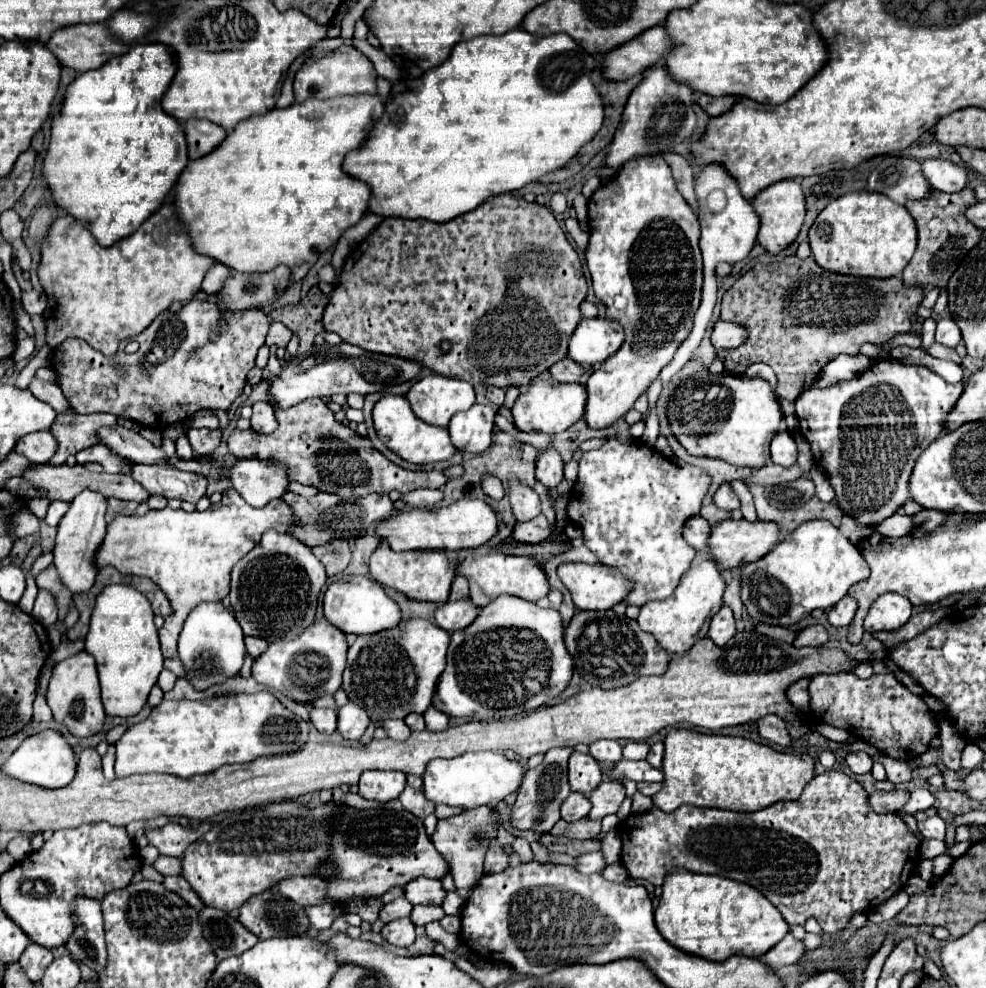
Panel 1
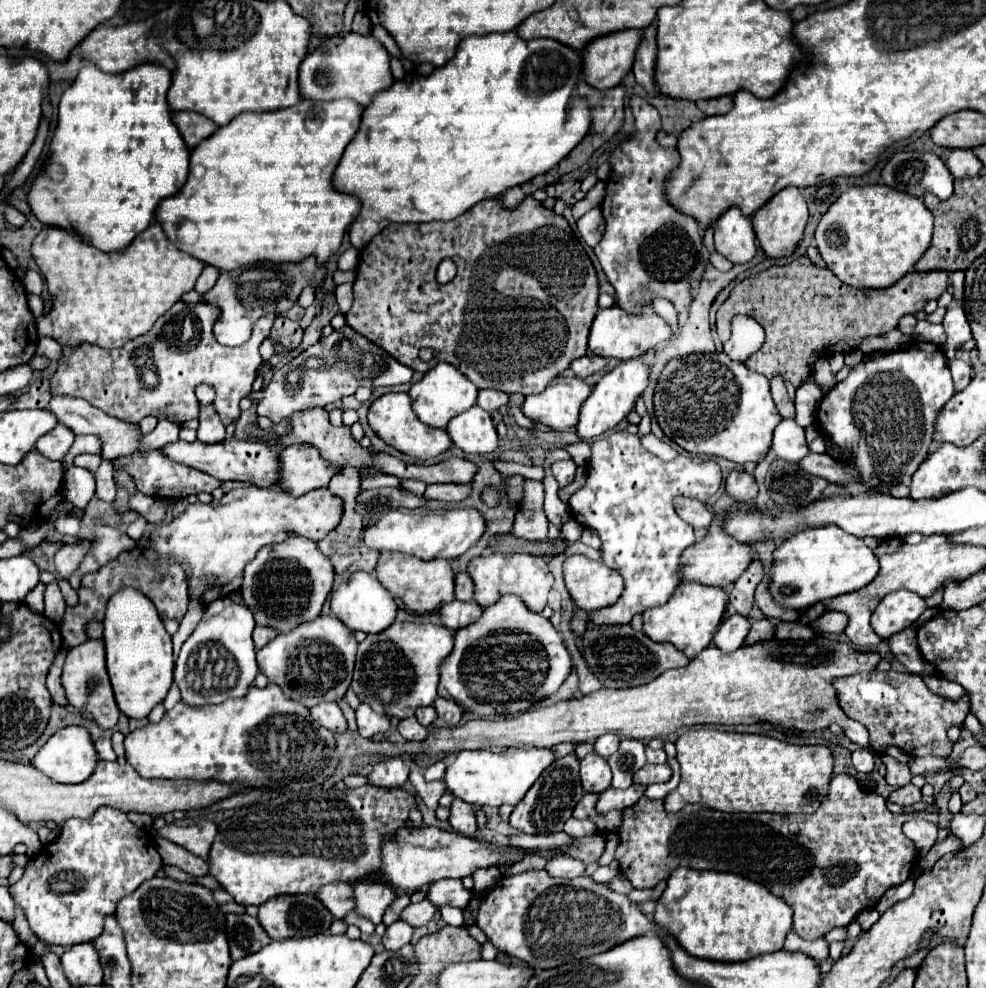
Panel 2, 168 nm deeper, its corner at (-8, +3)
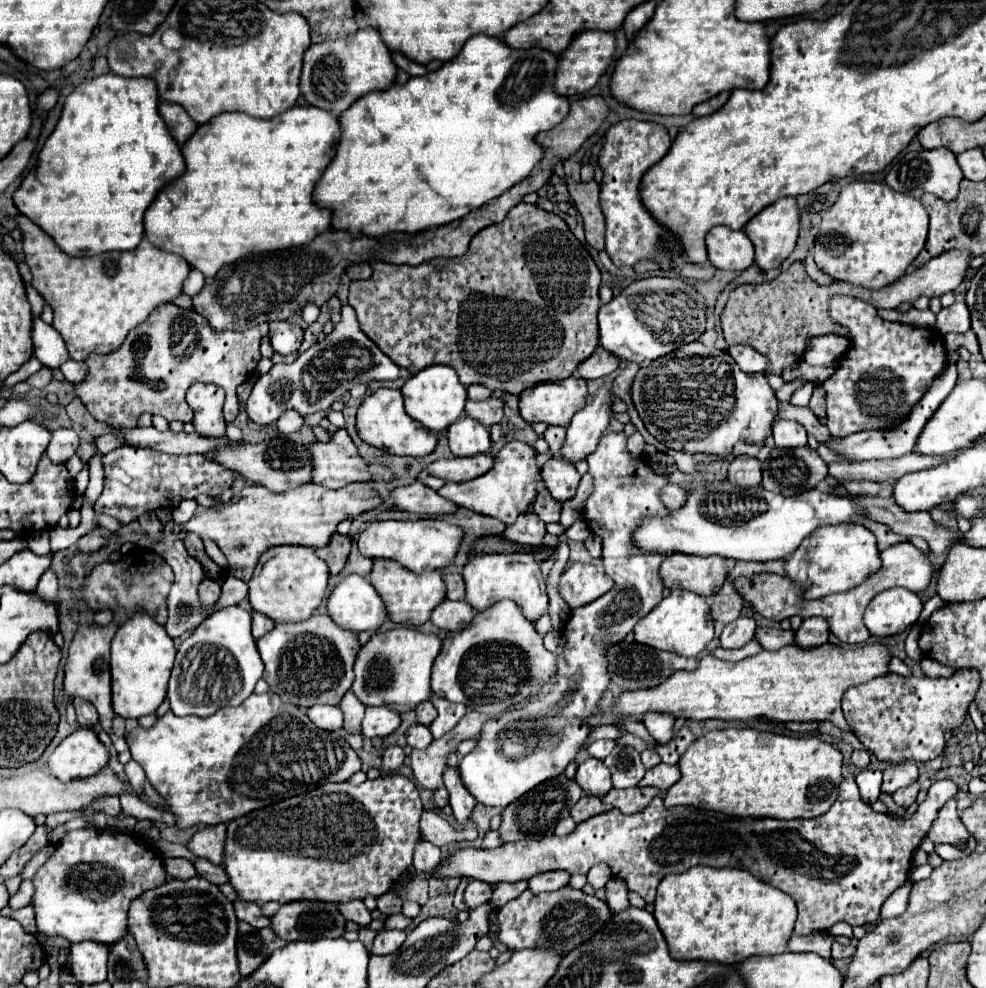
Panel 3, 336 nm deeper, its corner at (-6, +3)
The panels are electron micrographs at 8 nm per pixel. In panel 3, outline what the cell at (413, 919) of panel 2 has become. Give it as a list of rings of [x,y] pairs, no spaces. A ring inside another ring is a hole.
[[[397,912],[397,914],[391,914],[391,916],[385,920],[385,928],[405,930],[405,928],[407,928],[411,922],[413,922],[413,918],[407,918],[403,912]]]

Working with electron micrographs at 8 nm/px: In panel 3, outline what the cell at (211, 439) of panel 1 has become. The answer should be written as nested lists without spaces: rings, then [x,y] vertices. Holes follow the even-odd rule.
[[[193,384],[187,390],[187,404],[193,408],[195,432],[207,438],[225,436],[225,420],[221,414],[225,392],[215,384]]]

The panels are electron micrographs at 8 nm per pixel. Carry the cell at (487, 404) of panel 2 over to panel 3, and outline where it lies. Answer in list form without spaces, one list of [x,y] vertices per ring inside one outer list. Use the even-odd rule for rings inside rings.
[[[471,384],[467,392],[469,392],[469,400],[487,400],[491,396],[489,388],[483,388],[481,384]]]

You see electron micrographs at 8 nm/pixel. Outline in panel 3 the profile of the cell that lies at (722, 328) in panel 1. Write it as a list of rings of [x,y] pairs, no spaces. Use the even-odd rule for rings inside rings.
[[[749,344],[729,346],[729,354],[735,358],[737,366],[743,372],[763,372],[767,366],[767,360],[763,360],[763,356]]]

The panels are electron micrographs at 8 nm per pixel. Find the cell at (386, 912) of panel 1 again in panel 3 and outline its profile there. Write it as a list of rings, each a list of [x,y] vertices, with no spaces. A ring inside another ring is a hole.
[[[387,892],[377,898],[377,908],[383,916],[391,916],[395,912],[401,912],[401,898],[393,892]]]

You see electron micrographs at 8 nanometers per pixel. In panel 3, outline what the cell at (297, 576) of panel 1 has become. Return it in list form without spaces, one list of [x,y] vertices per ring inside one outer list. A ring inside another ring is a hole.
[[[275,546],[257,562],[249,580],[249,602],[253,612],[269,616],[275,624],[307,620],[325,598],[329,580],[327,564],[309,546]]]

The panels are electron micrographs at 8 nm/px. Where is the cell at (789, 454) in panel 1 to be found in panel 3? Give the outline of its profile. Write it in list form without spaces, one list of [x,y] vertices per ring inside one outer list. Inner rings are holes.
[[[775,420],[773,424],[773,440],[777,448],[803,448],[807,446],[807,434],[805,428],[791,420]]]

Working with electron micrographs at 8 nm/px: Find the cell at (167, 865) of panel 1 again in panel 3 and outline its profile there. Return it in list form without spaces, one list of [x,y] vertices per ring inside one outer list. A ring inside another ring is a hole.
[[[205,858],[193,860],[193,866],[195,866],[195,870],[197,870],[197,876],[209,880],[211,884],[217,884],[217,886],[219,886],[219,884],[225,884],[225,882],[227,882],[227,874],[223,872],[223,868],[217,866],[217,864],[211,864],[211,862],[205,860]]]

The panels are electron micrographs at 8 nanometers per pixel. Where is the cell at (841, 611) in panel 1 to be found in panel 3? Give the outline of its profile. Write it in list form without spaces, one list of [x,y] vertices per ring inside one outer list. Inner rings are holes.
[[[805,618],[801,628],[795,632],[795,644],[801,648],[817,646],[829,638],[829,620],[827,618]]]

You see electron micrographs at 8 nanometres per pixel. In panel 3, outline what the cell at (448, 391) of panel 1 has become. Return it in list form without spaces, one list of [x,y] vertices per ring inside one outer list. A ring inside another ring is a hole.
[[[427,366],[415,376],[411,376],[405,386],[401,388],[401,394],[405,398],[405,410],[411,414],[411,418],[419,420],[425,428],[441,432],[447,426],[451,426],[457,418],[465,412],[467,402],[467,388],[461,384],[457,372],[451,366]]]

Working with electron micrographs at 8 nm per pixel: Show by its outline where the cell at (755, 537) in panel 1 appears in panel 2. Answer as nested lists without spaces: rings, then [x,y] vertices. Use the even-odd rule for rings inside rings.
[[[711,528],[703,540],[691,544],[681,554],[681,580],[727,588],[747,570],[749,564],[751,564],[751,546],[739,544],[735,538],[725,534],[723,528]]]

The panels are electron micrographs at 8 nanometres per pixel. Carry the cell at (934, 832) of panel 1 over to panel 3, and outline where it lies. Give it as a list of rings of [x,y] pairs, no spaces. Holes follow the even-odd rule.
[[[845,778],[841,784],[839,784],[839,796],[835,800],[835,804],[829,808],[829,812],[817,816],[817,818],[797,818],[797,820],[773,820],[773,818],[733,818],[733,816],[727,816],[727,814],[721,814],[721,812],[709,812],[709,830],[707,830],[707,812],[705,810],[699,810],[699,808],[693,808],[693,806],[677,806],[677,810],[669,810],[663,806],[663,800],[661,796],[655,796],[643,810],[635,812],[635,814],[623,814],[619,810],[611,810],[611,812],[605,812],[603,816],[595,816],[591,820],[585,820],[583,824],[577,824],[575,832],[565,836],[565,838],[559,838],[559,836],[549,836],[549,838],[543,838],[543,840],[519,840],[519,842],[509,842],[509,844],[503,844],[499,848],[493,848],[493,850],[487,850],[487,848],[459,848],[455,852],[449,852],[449,856],[431,872],[431,874],[437,874],[439,878],[475,878],[475,880],[481,880],[481,882],[487,882],[487,884],[497,884],[497,882],[517,882],[517,880],[525,880],[525,878],[531,878],[539,872],[549,872],[549,870],[567,870],[571,874],[587,874],[589,868],[597,862],[607,862],[613,876],[615,878],[621,878],[627,882],[629,890],[631,892],[637,892],[645,902],[653,902],[655,900],[655,890],[659,886],[659,882],[667,876],[667,874],[679,874],[679,872],[685,872],[693,866],[713,866],[713,868],[741,868],[741,870],[749,870],[755,878],[763,880],[763,882],[769,882],[771,886],[787,892],[797,908],[799,908],[799,916],[797,916],[797,922],[795,922],[795,934],[799,936],[807,936],[811,932],[827,932],[833,924],[837,922],[847,922],[851,926],[863,926],[865,922],[873,922],[879,918],[879,910],[881,910],[881,904],[887,900],[887,896],[897,890],[909,876],[909,870],[911,870],[911,856],[915,852],[915,848],[919,846],[919,842],[923,840],[923,836],[927,834],[931,822],[937,818],[937,812],[943,808],[943,804],[951,798],[955,798],[957,794],[957,784],[953,780],[939,780],[935,782],[931,788],[929,788],[929,794],[925,798],[923,804],[919,804],[919,810],[911,816],[911,818],[893,818],[889,814],[879,814],[875,812],[869,804],[865,804],[859,796],[859,790],[857,790],[857,784],[853,778]]]

